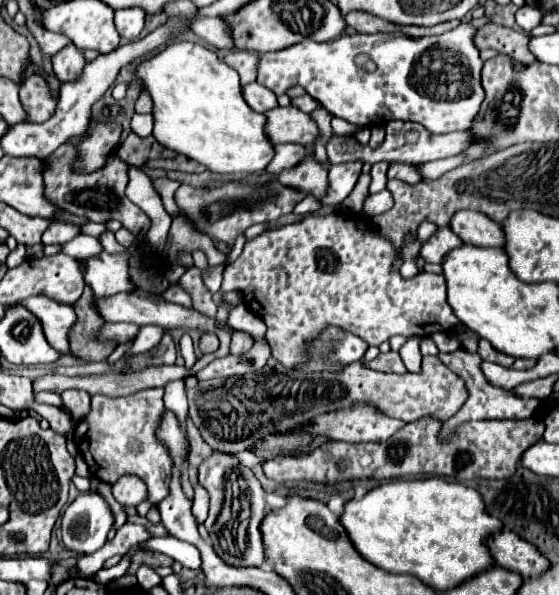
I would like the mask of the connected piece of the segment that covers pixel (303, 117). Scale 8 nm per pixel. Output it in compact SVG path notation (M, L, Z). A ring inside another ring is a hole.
M274 107L264 113L266 115L266 137L270 143L298 143L308 145L316 143L318 127L310 119L310 115L302 113L300 109L288 107Z

